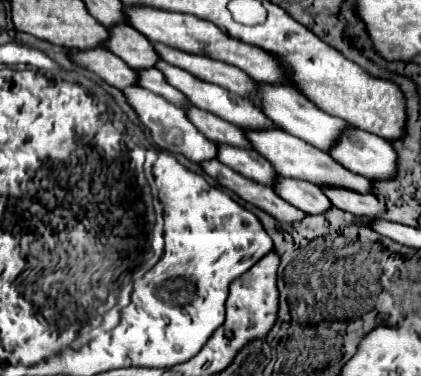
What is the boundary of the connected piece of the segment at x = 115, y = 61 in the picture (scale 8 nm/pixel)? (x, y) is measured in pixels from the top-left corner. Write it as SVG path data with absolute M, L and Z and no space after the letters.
M92 48L92 50L74 50L70 52L70 60L78 66L98 74L106 84L114 88L128 88L136 84L136 70L132 70L124 60L108 52L106 48Z

